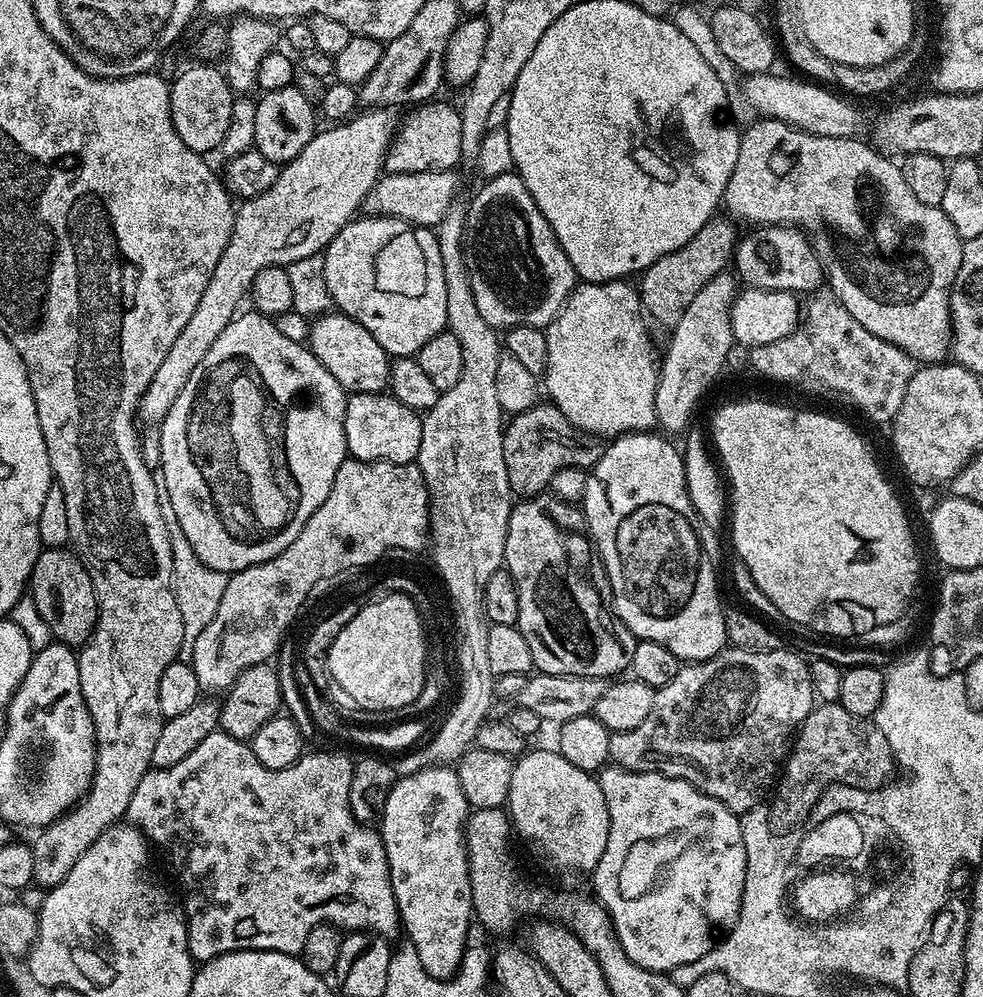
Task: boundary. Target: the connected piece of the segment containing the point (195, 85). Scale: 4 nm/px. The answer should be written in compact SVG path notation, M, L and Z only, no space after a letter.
M208 62L194 64L193 68L184 68L170 84L170 110L174 130L178 138L190 146L190 150L201 154L215 153L226 138L226 130L230 130L234 93L228 85L227 76L219 67Z

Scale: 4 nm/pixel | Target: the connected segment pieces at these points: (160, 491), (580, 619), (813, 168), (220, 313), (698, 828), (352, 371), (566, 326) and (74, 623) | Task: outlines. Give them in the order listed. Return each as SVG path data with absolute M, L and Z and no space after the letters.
M158 468L152 469L154 478L154 494L158 494L158 510L162 510L162 522L166 522L166 534L170 538L172 551L172 593L178 602L178 614L182 614L182 646L179 659L191 661L194 654L194 642L198 642L198 634L210 626L214 614L218 614L218 602L222 602L222 594L226 594L229 573L219 572L202 562L198 554L194 554L194 546L190 546L186 534L182 534L182 526L178 526L178 514L174 514L174 506L170 503L170 489L166 487L166 474Z
M551 494L521 499L513 507L503 567L514 578L518 590L515 625L526 638L533 665L540 672L619 677L619 672L629 667L630 656L612 633L614 620L605 593L603 596L596 585L602 568L594 559L593 541L579 532L584 523L583 511L575 503Z
M760 118L757 124L746 127L740 134L738 146L738 162L734 162L734 174L730 174L730 182L724 191L723 207L728 207L727 215L733 221L745 220L751 226L791 226L799 228L812 242L812 251L820 259L824 269L827 287L832 287L831 295L840 301L842 307L855 318L870 334L898 346L913 361L934 364L943 361L949 355L952 343L952 315L948 309L948 294L958 274L958 266L962 262L964 249L960 236L950 226L950 218L939 206L918 202L914 194L910 194L910 186L906 186L904 169L895 159L889 158L883 151L877 150L871 143L863 144L860 138L851 136L819 136L803 132L792 124L771 118Z
M376 106L362 112L353 115L347 122L333 123L325 132L324 129L317 131L316 137L309 142L306 150L302 150L302 154L298 154L289 164L279 169L274 186L270 186L270 190L258 194L252 200L243 201L236 208L236 221L232 227L230 242L222 258L218 260L214 274L210 276L210 282L202 294L201 301L198 302L198 310L194 310L190 322L186 322L182 334L174 338L174 346L170 346L162 366L158 366L150 386L140 399L138 420L141 425L159 426L164 421L170 406L174 406L174 398L182 394L182 386L190 382L190 374L194 374L198 362L206 358L206 350L214 346L218 334L222 334L222 330L226 330L228 323L235 320L241 311L240 303L243 300L245 303L246 297L251 293L258 270L287 266L302 258L323 253L328 243L347 224L351 224L361 211L366 194L370 194L370 190L385 171L384 159L388 157L388 149L392 147L392 141L398 131L398 119L396 120L395 114L392 113L395 111L391 107Z
M608 766L598 779L608 807L608 837L606 850L592 869L590 879L595 899L608 913L626 958L651 972L665 974L701 960L713 947L712 931L716 924L727 925L737 915L744 894L741 819L690 782L657 772L627 772Z
M339 310L317 316L310 324L310 347L320 359L322 366L334 374L334 378L344 387L345 393L384 392L390 384L390 357L374 342L374 334L366 330L356 320L351 320Z
M607 280L605 284L581 283L560 309L559 316L547 325L548 369L542 377L551 403L566 414L573 428L597 438L615 438L634 432L648 432L657 427L655 394L658 377L658 352L644 325L646 313L642 297L624 280Z
M67 547L44 548L32 567L30 596L40 620L53 632L59 643L83 646L88 643L96 628L96 591L86 566Z

